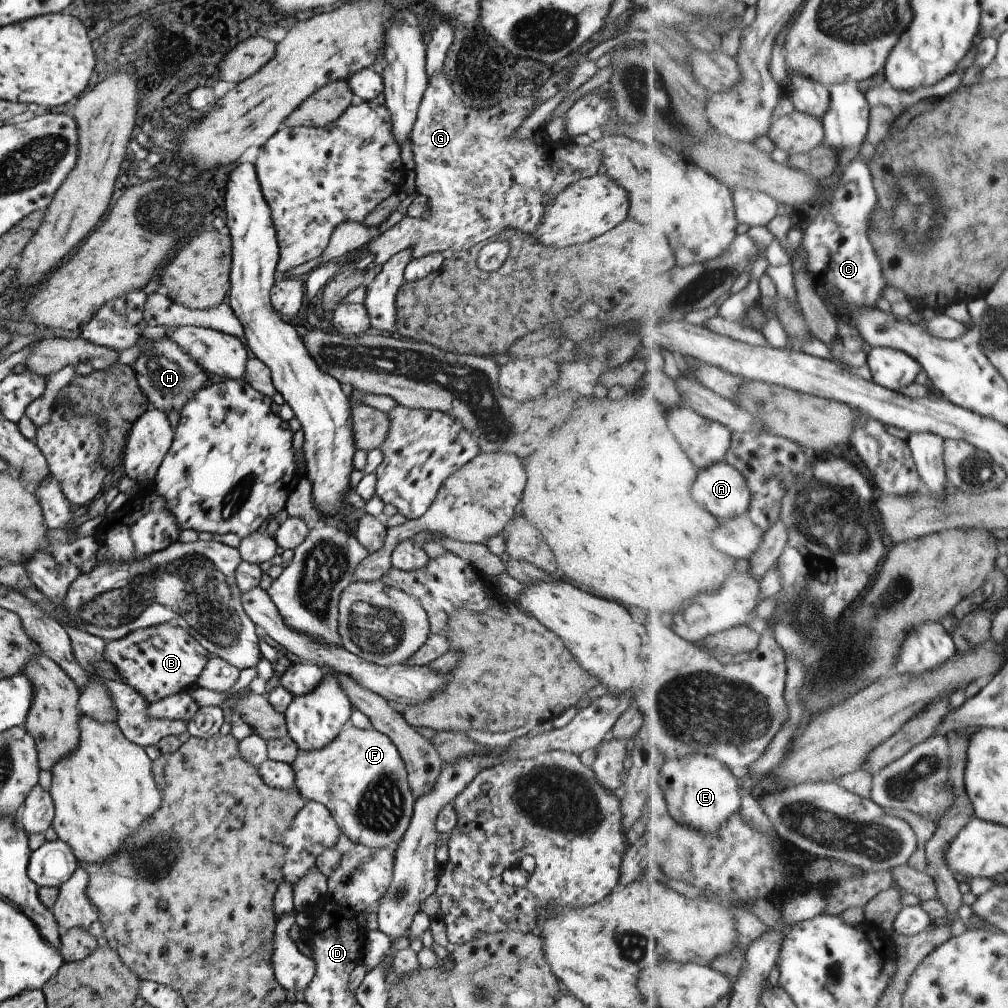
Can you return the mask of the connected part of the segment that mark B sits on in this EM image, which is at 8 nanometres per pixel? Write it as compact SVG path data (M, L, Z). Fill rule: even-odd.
M173 620L135 629L120 639L107 641L102 658L114 666L121 682L129 685L147 704L181 692L196 684L210 654Z

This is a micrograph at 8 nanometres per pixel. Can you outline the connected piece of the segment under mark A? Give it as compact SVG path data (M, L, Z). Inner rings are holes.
M725 461L700 469L692 494L705 510L723 521L749 514L753 505L746 478Z

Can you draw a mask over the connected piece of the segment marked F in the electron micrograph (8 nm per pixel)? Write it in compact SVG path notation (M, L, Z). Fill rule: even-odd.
M347 722L328 745L312 751L298 750L289 766L294 774L292 786L299 796L323 805L340 833L353 844L362 844L370 849L389 847L398 842L408 827L415 796L408 787L404 762L395 745L375 729L358 729Z

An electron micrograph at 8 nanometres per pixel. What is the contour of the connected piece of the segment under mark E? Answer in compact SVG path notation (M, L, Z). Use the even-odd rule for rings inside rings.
M693 753L665 760L660 770L667 808L677 822L704 833L717 833L741 808L740 780L717 757Z

